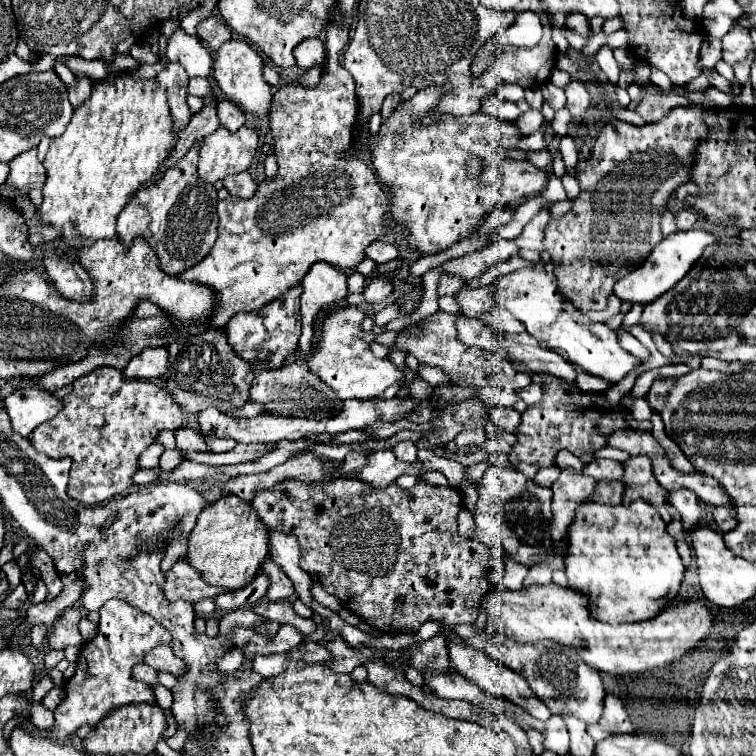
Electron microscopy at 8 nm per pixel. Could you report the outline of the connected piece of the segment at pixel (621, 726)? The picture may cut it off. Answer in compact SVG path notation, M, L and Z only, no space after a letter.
M604 704L604 714L598 720L598 724L588 726L588 734L596 742L608 734L624 734L624 732L634 732L634 724L626 716L624 704Z

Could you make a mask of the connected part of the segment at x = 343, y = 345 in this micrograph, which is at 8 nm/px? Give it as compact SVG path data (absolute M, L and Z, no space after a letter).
M340 308L334 310L322 326L322 340L316 346L316 352L312 358L308 358L308 368L322 378L342 400L348 398L376 398L380 396L388 386L398 384L400 388L408 388L416 380L416 372L410 368L400 370L392 360L376 358L370 350L370 344L362 340L362 320L364 312L360 308Z

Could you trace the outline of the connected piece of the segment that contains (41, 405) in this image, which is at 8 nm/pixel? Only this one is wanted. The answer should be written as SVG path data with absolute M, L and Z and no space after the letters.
M32 388L26 394L12 392L4 400L4 406L10 416L12 430L18 432L20 436L28 438L36 426L52 420L60 412L62 402L50 392Z

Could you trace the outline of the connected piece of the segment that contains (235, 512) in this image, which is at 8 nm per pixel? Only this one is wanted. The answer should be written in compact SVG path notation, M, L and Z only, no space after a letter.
M228 494L202 510L200 518L196 520L196 528L188 538L186 558L202 574L204 582L224 586L226 590L238 590L254 580L260 562L264 562L268 556L268 546L268 526L260 522L256 508L250 502Z

